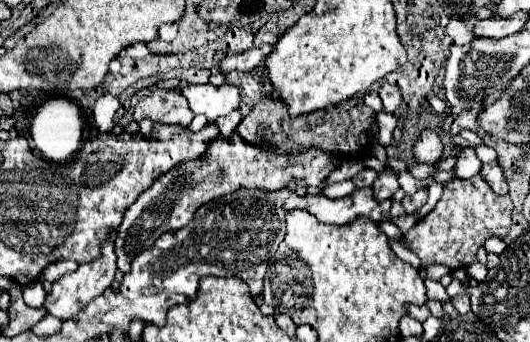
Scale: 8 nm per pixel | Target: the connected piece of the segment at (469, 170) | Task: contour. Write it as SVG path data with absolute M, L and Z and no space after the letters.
M453 146L452 153L458 156L454 172L459 179L469 179L480 172L482 163L472 148L465 147L458 151L455 146Z

